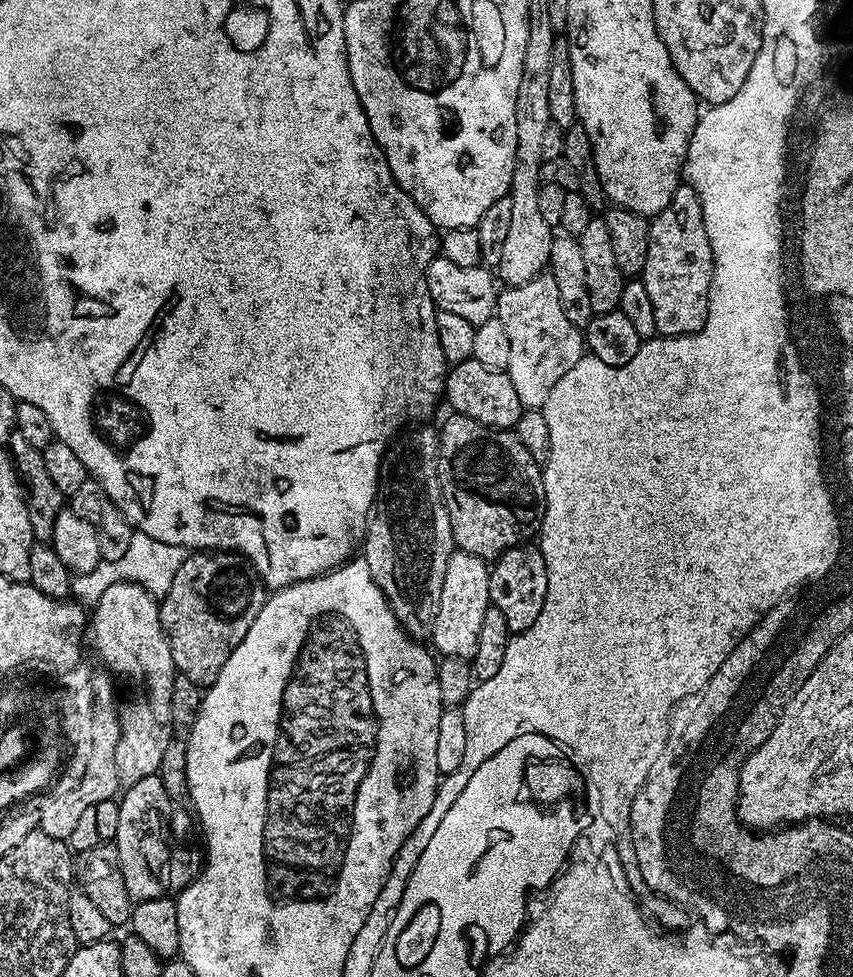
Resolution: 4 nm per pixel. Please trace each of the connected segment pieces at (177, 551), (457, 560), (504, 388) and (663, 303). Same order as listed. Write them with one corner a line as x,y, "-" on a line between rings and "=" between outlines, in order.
133,531
130,546
122,558
101,560
94,570
73,575
70,596
75,603
91,610
95,608
98,598
114,582
134,582
142,586
151,596
163,598
170,590
170,582
174,582
174,574
178,574
178,566
182,566
186,550
182,546
170,546
170,542
158,542
158,538
150,538
150,534
=
459,550
453,551
446,562
446,576
442,578
442,596
438,598
438,614
434,618
430,637
431,647
441,657
468,662
471,661
474,650
478,650
478,630
482,627
482,618
490,606
489,567
489,561
=
474,359
458,362
447,369
443,399
446,404
448,400
449,406
452,407
451,411
455,415
474,418
474,422
482,422
482,426
497,430
515,429
518,418
526,410
507,372
490,370
=
691,184
676,188
670,206
649,223
650,242
640,278
653,303
654,322
661,336
689,336
700,332
709,312
713,280
713,252
702,214
703,197

